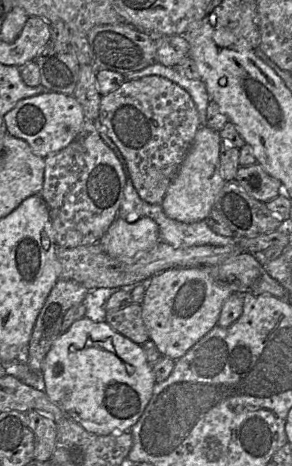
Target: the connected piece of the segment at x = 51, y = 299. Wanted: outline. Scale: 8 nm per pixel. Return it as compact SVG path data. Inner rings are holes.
M73 280L56 281L36 318L27 347L27 365L32 371L41 373L47 352L61 334L66 311L81 303L87 292L85 286Z

